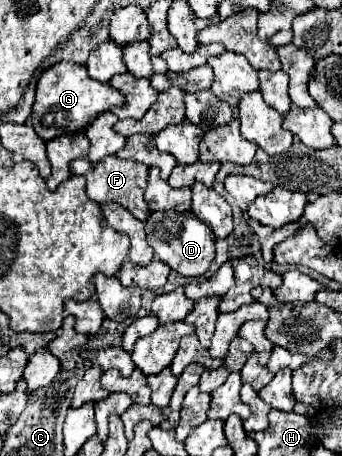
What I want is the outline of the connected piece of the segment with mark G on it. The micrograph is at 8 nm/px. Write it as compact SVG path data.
M60 62L50 66L42 72L36 86L36 100L32 106L32 128L42 140L52 140L66 134L78 134L84 132L98 114L110 110L112 106L122 106L126 98L122 98L120 90L114 90L110 84L96 82L88 76L88 70L84 64L74 62Z

